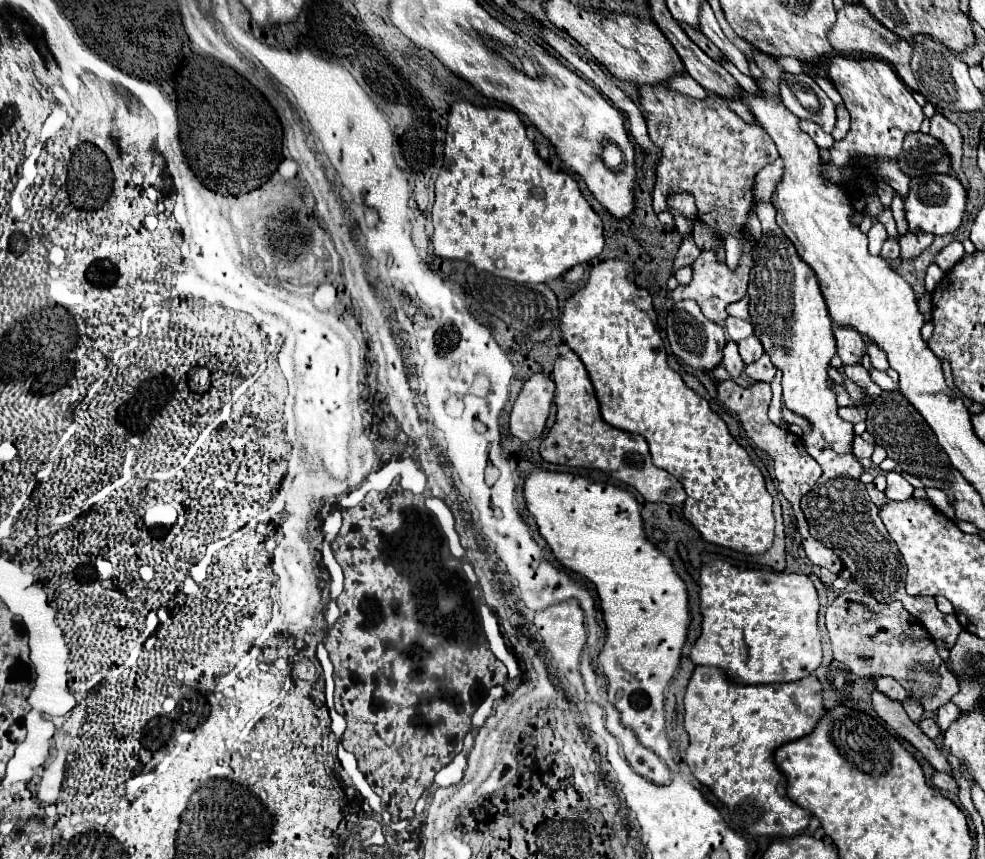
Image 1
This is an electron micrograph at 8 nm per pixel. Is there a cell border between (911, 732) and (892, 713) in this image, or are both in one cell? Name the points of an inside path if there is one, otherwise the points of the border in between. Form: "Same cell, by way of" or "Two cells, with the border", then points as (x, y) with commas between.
Same cell, by way of (904, 721)

